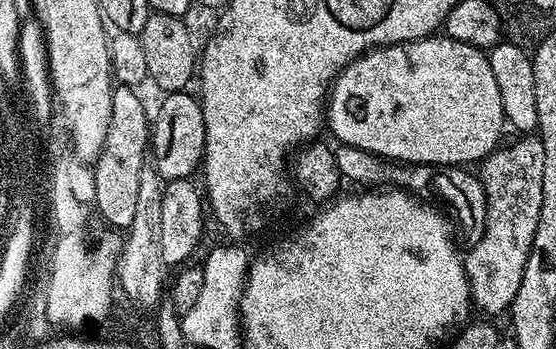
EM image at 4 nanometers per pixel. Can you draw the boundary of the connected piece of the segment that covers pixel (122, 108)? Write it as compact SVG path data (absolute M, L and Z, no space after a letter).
M115 86L112 93L112 117L108 125L106 144L102 146L94 167L94 203L106 223L129 229L136 213L140 190L140 173L148 163L148 148L152 134L152 119L146 115L139 92L132 87Z

